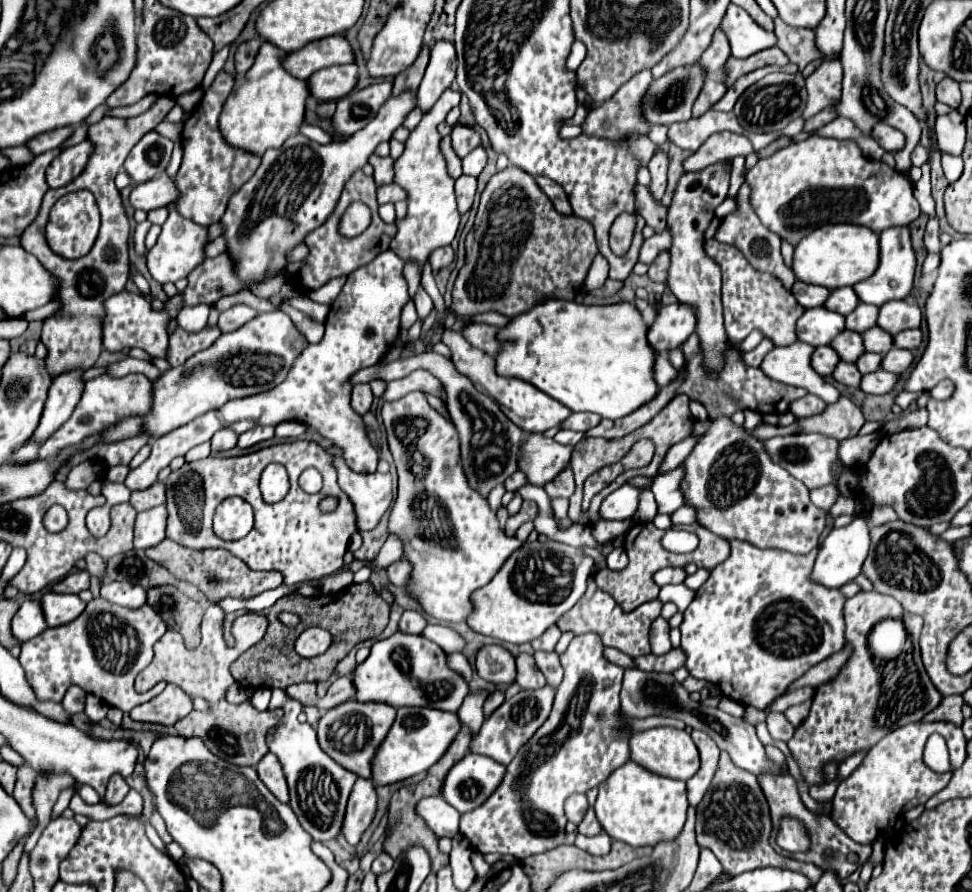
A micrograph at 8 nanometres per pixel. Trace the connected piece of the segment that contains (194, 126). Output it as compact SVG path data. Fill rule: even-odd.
M220 71L212 87L204 93L200 105L184 123L184 131L182 131L184 159L180 171L176 173L176 185L180 189L180 201L176 207L184 217L200 225L212 225L220 221L232 193L236 193L254 175L254 171L260 165L260 157L254 157L252 153L242 153L238 149L230 149L230 145L220 135L218 117L232 87L234 87L234 77Z

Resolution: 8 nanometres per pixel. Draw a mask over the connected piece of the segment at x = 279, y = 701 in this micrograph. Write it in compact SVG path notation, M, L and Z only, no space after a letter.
M272 689L268 710L278 707L284 709L284 717L268 733L268 751L278 757L284 769L290 791L290 807L296 813L300 825L312 835L312 839L320 843L336 839L344 823L348 795L358 777L352 771L346 771L344 767L336 765L336 761L320 749L316 731L308 723L298 723L296 717L303 711L303 706L298 701L286 697L282 689Z

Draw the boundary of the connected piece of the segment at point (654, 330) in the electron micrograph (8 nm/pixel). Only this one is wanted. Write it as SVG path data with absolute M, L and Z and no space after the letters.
M674 303L674 305L662 305L656 313L654 323L648 327L648 341L652 345L654 351L664 351L664 349L676 349L680 347L696 329L696 315L694 309L682 303Z

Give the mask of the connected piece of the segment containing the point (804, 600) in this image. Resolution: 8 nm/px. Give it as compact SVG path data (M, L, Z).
M730 541L730 547L730 557L710 573L708 581L696 591L694 601L684 611L680 649L686 655L684 667L692 677L718 685L726 697L746 707L766 709L766 703L780 697L810 667L844 647L842 609L846 597L840 589L826 589L808 579L816 549L808 555L794 555L778 549L758 549L746 541Z

